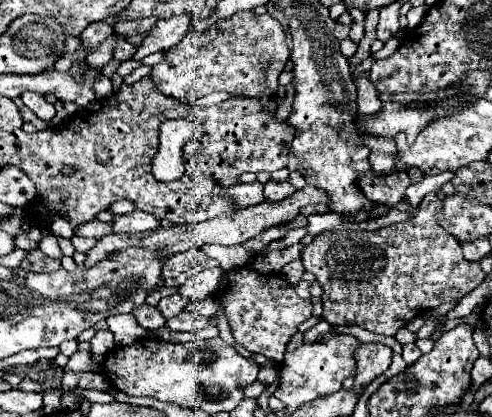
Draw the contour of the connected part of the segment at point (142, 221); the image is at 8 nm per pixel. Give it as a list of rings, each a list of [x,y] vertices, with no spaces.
[[[144,211],[118,215],[112,221],[112,233],[138,233],[138,231],[148,231],[148,229],[158,229],[158,227],[160,227],[160,219]]]

